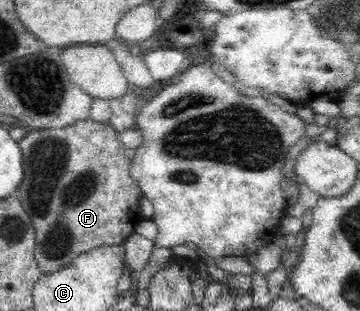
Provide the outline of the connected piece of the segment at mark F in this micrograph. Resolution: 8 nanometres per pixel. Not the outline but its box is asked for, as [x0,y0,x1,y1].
[16,118,142,273]

